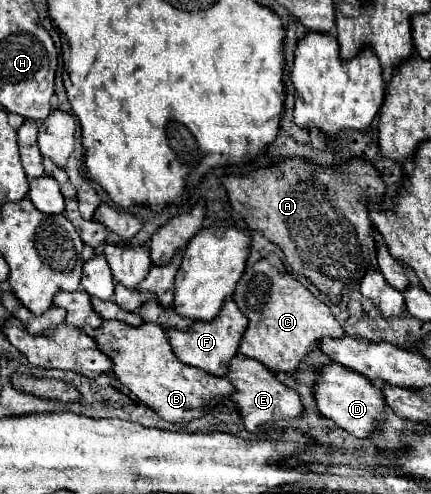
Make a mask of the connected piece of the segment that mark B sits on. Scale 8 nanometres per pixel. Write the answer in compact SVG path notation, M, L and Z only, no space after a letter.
M110 320L110 322L102 322L100 328L92 330L88 326L82 328L88 336L92 336L92 340L98 344L98 348L112 360L112 370L118 378L118 382L122 386L126 386L138 400L142 400L146 406L150 406L152 410L156 410L164 420L176 422L176 420L194 420L200 418L208 412L208 406L212 402L216 402L218 398L228 398L232 392L232 384L228 384L226 378L222 376L208 376L208 372L194 368L194 366L186 366L184 362L180 362L172 348L170 342L166 338L166 332L158 326L158 324L142 324L142 326L128 326L124 322L118 320Z

